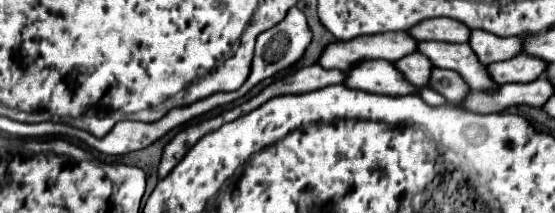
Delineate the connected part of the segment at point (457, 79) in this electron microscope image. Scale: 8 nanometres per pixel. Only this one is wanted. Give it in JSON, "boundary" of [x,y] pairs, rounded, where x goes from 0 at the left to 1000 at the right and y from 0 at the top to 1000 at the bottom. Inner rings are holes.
{"boundary":[[[789,315],[778,333],[775,408],[789,427],[807,484],[818,484],[818,493],[832,493],[847,427],[843,390],[832,371],[829,343],[811,324],[789,324]]]}

